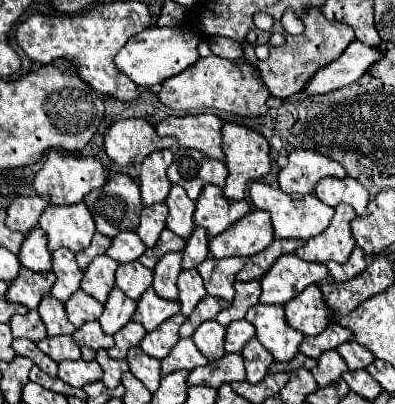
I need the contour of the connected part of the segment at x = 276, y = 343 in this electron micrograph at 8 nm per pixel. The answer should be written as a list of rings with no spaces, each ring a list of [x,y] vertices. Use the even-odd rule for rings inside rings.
[[[256,304],[248,310],[246,320],[256,328],[256,338],[276,362],[292,360],[292,356],[298,354],[298,344],[304,334],[286,324],[282,306]]]

